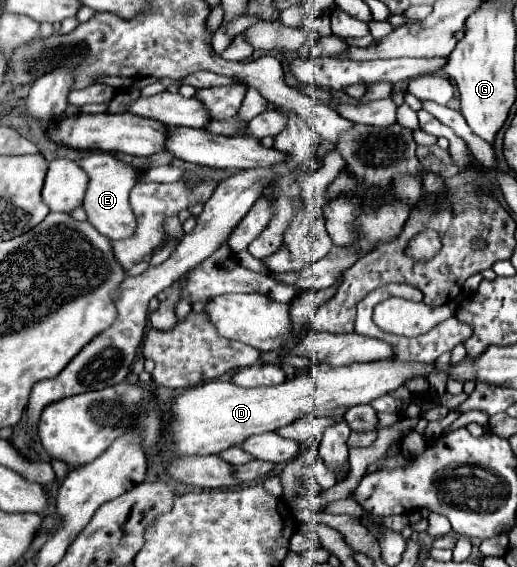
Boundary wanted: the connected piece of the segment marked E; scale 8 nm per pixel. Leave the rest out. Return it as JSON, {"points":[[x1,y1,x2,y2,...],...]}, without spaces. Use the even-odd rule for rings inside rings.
{"points":[[91,152,79,160,83,170,89,174,89,188,85,194,83,208,87,212,87,220,91,226,107,236,109,240,125,240,131,238,137,230,137,218,129,204,129,192,135,184,135,172,129,164,119,162,113,154,107,152]]}

